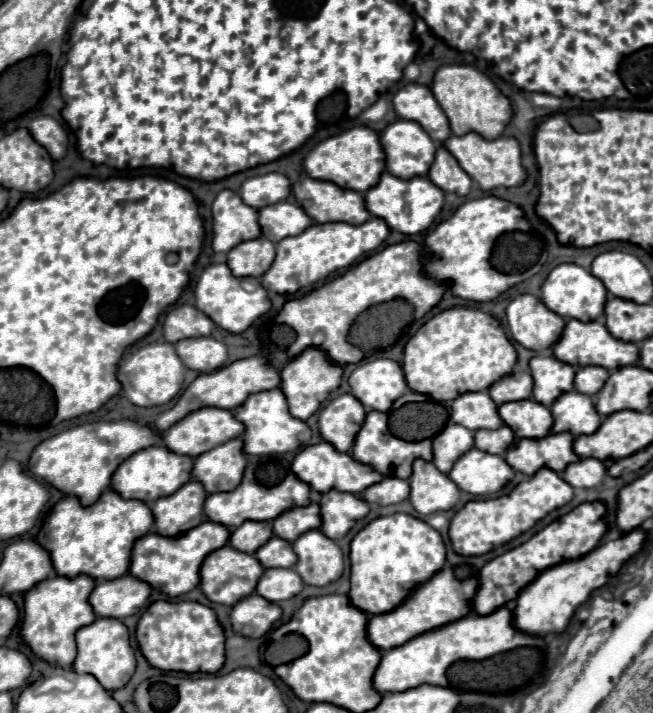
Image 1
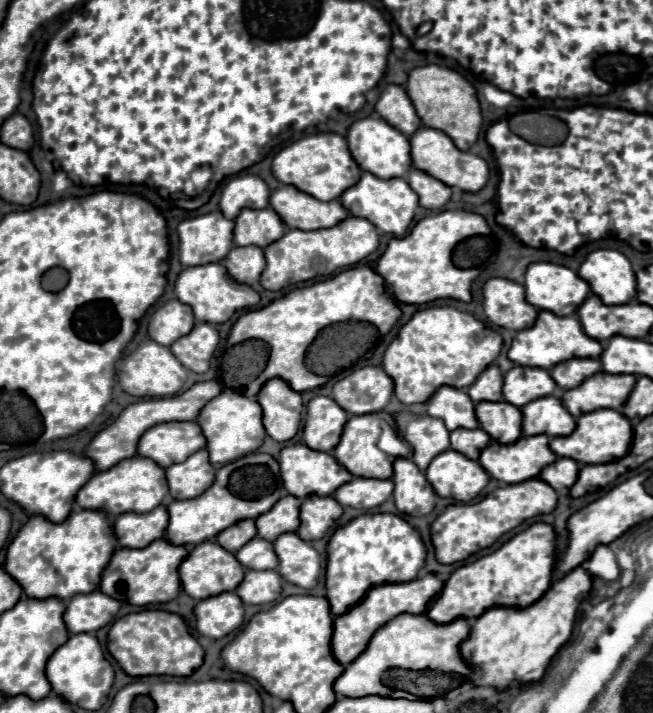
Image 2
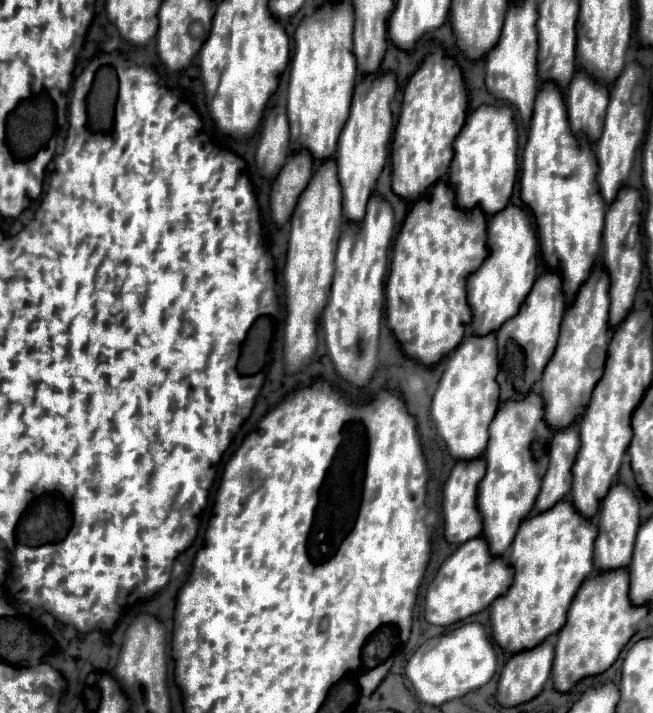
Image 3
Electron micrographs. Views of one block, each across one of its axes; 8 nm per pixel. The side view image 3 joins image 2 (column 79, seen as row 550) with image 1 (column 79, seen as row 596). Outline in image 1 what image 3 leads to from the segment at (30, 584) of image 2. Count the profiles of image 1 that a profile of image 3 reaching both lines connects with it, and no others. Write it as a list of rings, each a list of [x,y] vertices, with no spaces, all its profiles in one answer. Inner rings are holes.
[[[106,490],[90,506],[82,506],[76,496],[66,496],[52,508],[52,514],[38,534],[38,542],[50,552],[56,574],[68,578],[88,574],[96,580],[112,580],[130,570],[132,546],[150,532],[154,524],[152,518],[152,510],[146,502],[124,500],[114,490]]]

